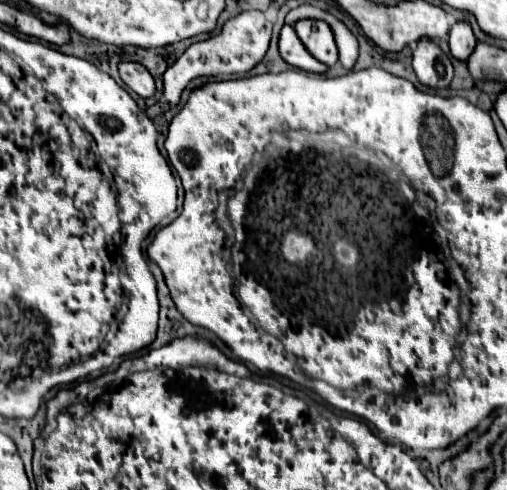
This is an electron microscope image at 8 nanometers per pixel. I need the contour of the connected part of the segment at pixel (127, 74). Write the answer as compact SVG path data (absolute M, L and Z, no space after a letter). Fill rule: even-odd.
M120 63L120 77L134 93L138 93L144 99L154 95L156 91L152 75L140 63Z

